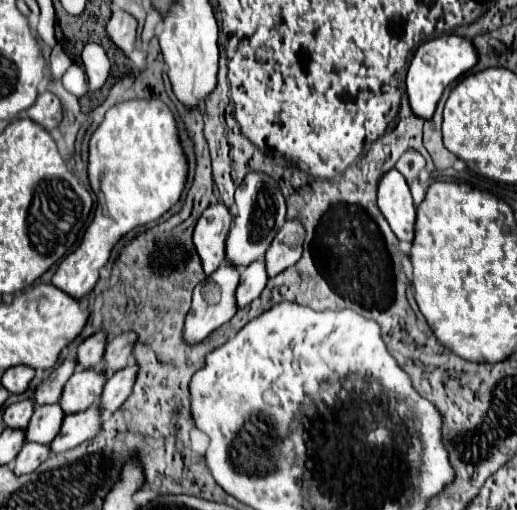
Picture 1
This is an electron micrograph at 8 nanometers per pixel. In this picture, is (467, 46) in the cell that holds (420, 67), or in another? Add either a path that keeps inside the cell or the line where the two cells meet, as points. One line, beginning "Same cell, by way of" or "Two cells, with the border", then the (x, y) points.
Same cell, by way of (431, 78), (456, 68)

